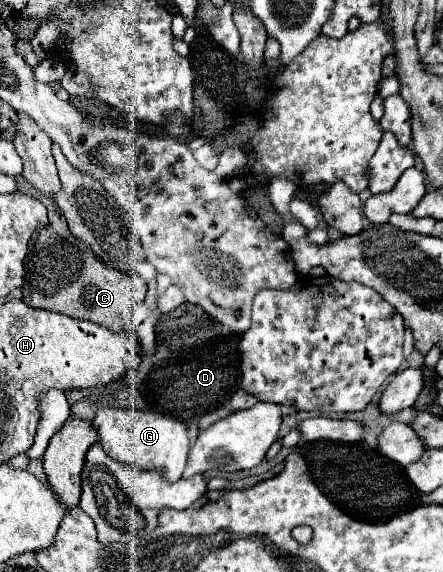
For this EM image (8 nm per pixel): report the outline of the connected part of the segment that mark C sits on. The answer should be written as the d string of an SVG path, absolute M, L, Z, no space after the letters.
M41 195L41 201L47 207L49 223L39 227L29 241L29 271L23 283L23 301L31 307L57 311L75 319L99 323L113 331L123 331L131 321L133 305L145 299L147 283L137 273L121 273L107 267L103 261L97 261L91 247L71 235L57 203L45 195Z

